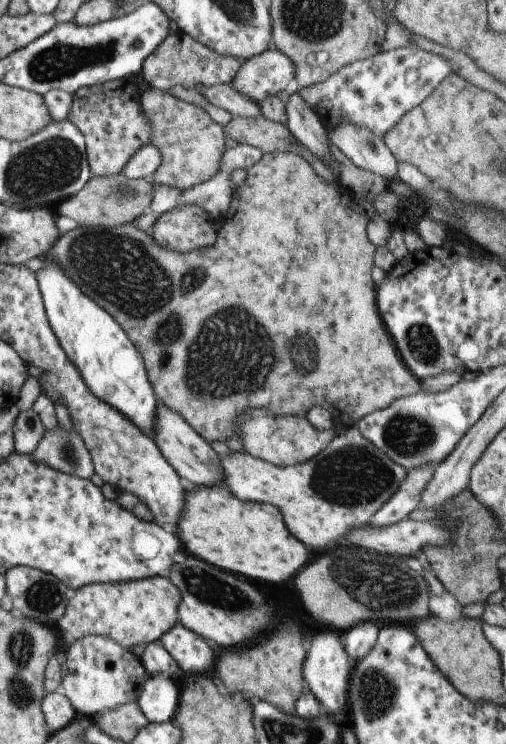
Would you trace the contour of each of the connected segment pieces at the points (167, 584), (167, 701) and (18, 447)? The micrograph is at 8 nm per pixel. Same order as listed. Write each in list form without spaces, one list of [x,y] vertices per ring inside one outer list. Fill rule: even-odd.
[[[166,576],[143,578],[115,583],[92,583],[76,589],[68,601],[65,613],[57,620],[70,642],[88,635],[106,635],[125,649],[160,640],[177,622],[181,599],[179,588]]]
[[[156,673],[145,682],[137,703],[150,722],[172,721],[179,703],[179,685],[171,677]]]
[[[33,409],[20,411],[16,417],[14,428],[14,450],[22,454],[32,454],[45,436],[46,430]]]

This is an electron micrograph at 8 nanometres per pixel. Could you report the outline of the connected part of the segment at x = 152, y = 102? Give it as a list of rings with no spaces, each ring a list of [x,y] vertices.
[[[150,87],[140,96],[153,124],[151,144],[162,155],[162,162],[151,180],[183,191],[210,180],[221,167],[225,153],[225,130],[201,107],[174,97],[169,91]]]

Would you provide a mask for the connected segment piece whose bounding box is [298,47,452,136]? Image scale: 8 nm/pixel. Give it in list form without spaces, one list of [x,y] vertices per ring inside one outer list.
[[[404,47],[350,63],[324,82],[298,88],[298,93],[305,104],[310,105],[320,117],[326,130],[334,125],[350,121],[384,136],[389,128],[392,128],[411,108],[418,106],[450,73],[452,72],[449,66],[439,56],[414,47]]]

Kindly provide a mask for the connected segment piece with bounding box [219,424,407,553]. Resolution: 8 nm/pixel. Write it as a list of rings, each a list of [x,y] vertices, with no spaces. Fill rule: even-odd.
[[[357,425],[340,428],[332,442],[314,458],[297,465],[276,466],[247,451],[230,451],[220,459],[223,482],[240,500],[268,503],[280,509],[286,528],[311,552],[324,552],[342,543],[354,527],[368,525],[376,511],[396,492],[407,470],[366,440]]]

